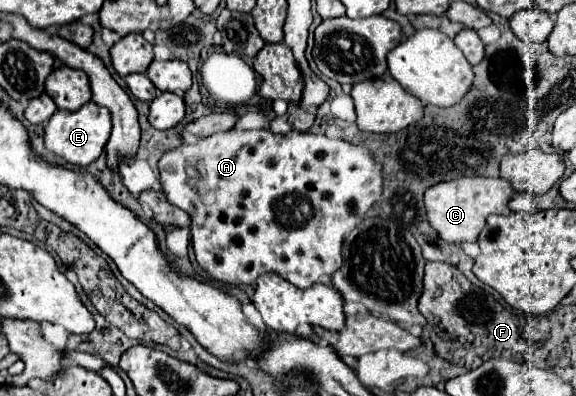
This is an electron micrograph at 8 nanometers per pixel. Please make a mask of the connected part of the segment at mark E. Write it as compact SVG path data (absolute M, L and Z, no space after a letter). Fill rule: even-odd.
M95 102L83 104L77 112L57 110L45 124L45 148L67 162L85 168L93 160L97 160L111 136L111 112Z

